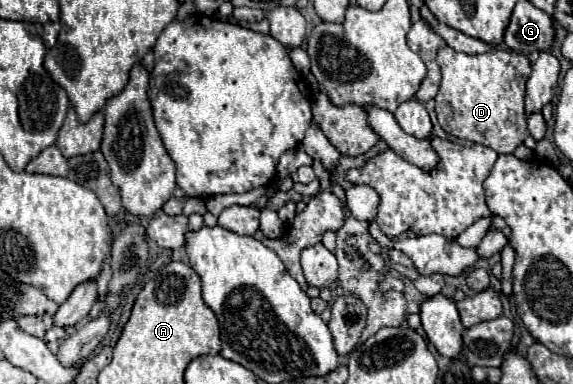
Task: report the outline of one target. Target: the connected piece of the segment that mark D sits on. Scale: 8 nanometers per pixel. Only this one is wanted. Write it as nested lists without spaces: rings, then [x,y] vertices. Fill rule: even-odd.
[[[445,46],[437,52],[437,64],[441,68],[441,86],[435,96],[435,112],[439,126],[459,140],[469,140],[493,148],[497,154],[513,154],[513,150],[523,144],[527,134],[527,118],[525,118],[525,84],[531,76],[531,62],[525,54],[513,50],[499,50],[493,48],[485,54],[469,56],[463,52],[455,52],[453,48]]]

